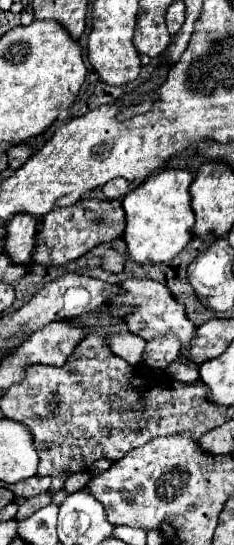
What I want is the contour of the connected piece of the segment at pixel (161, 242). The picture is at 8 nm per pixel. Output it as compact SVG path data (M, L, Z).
M167 168L149 176L147 182L143 182L139 188L135 188L123 198L123 208L127 214L127 226L123 238L127 242L129 256L137 264L169 262L193 238L191 230L195 216L189 196L191 182L193 182L193 174L189 170Z

